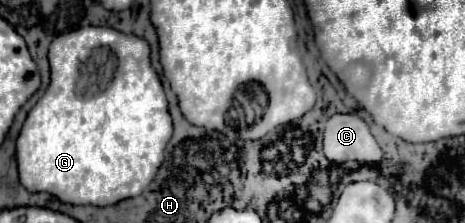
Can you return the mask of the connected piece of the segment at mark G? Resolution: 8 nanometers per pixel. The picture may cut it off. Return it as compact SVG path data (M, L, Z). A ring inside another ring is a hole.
M90 26L56 36L50 44L48 60L52 70L50 86L28 112L16 140L16 160L22 186L26 186L30 192L48 192L68 204L110 206L120 200L140 196L144 188L154 180L164 160L164 148L172 136L168 100L162 82L150 62L150 44L134 34ZM98 46L108 46L116 52L116 78L106 78L106 88L90 88L90 84L102 84L102 78L90 80L82 78L80 74L80 66Z

